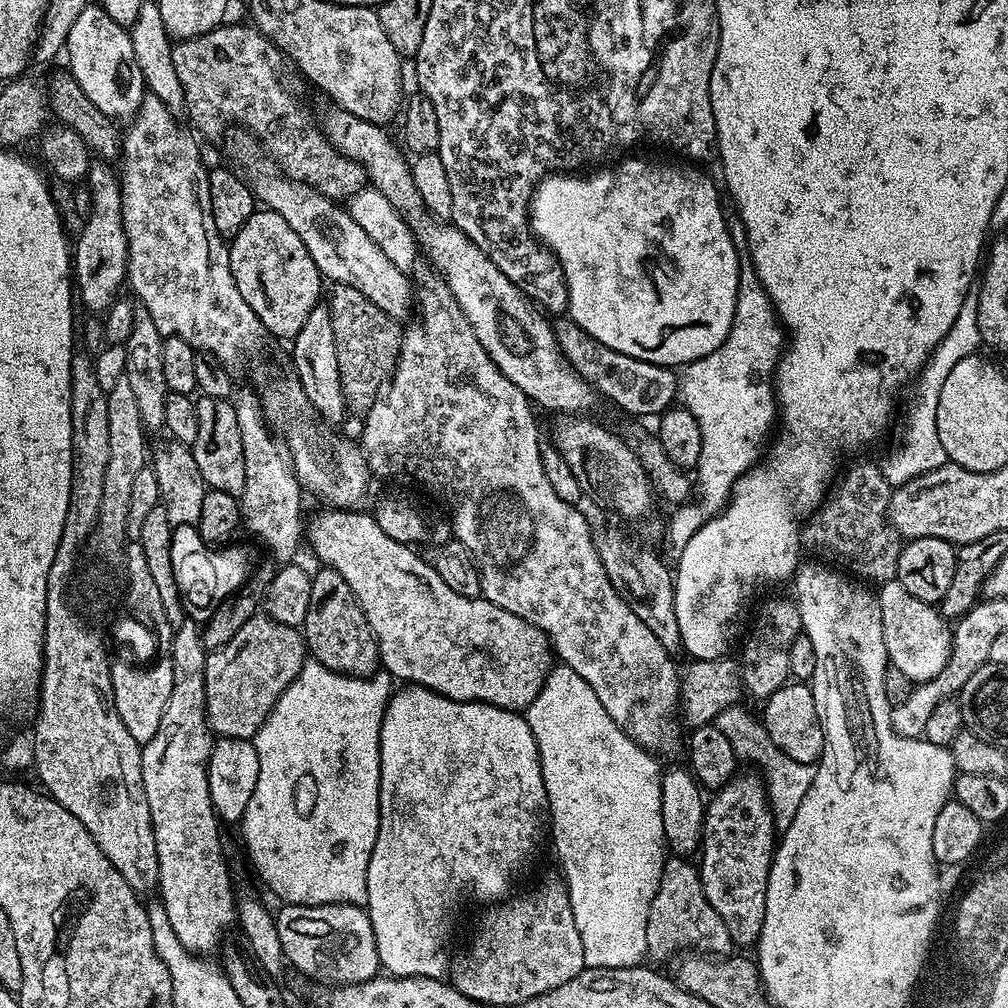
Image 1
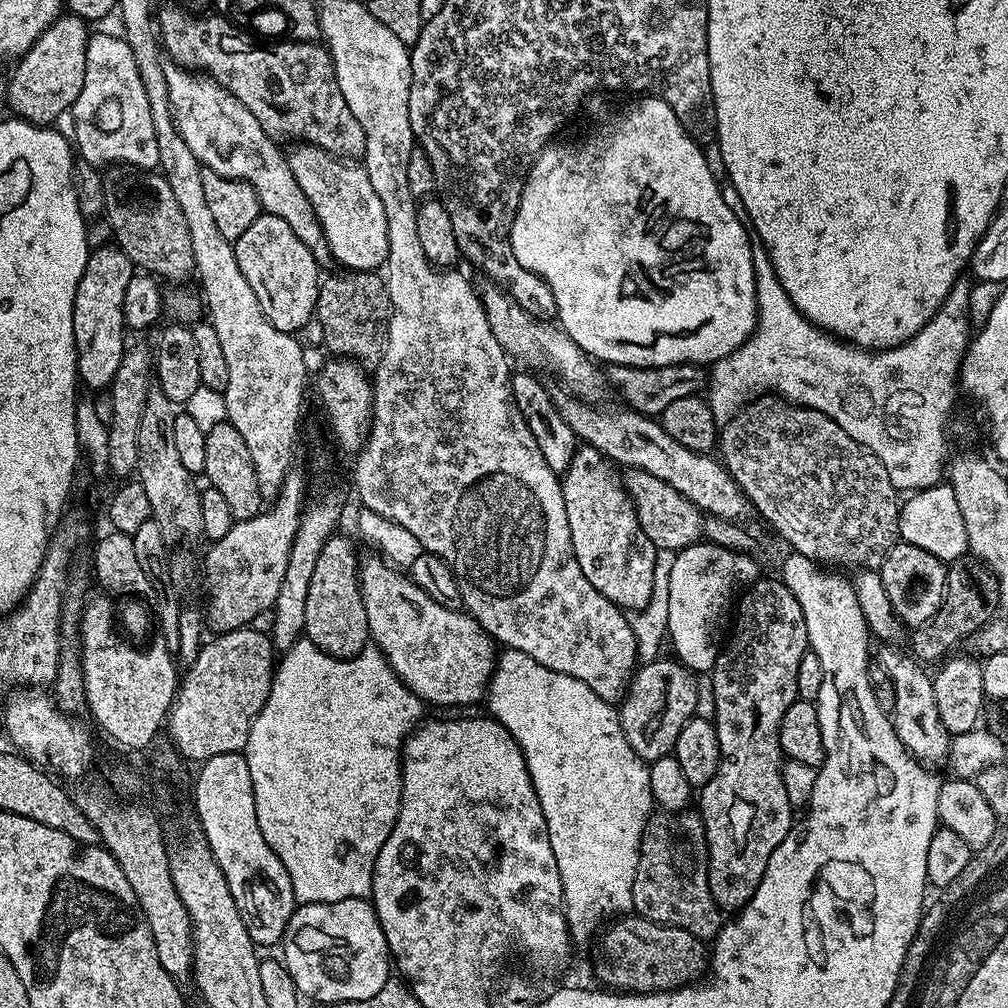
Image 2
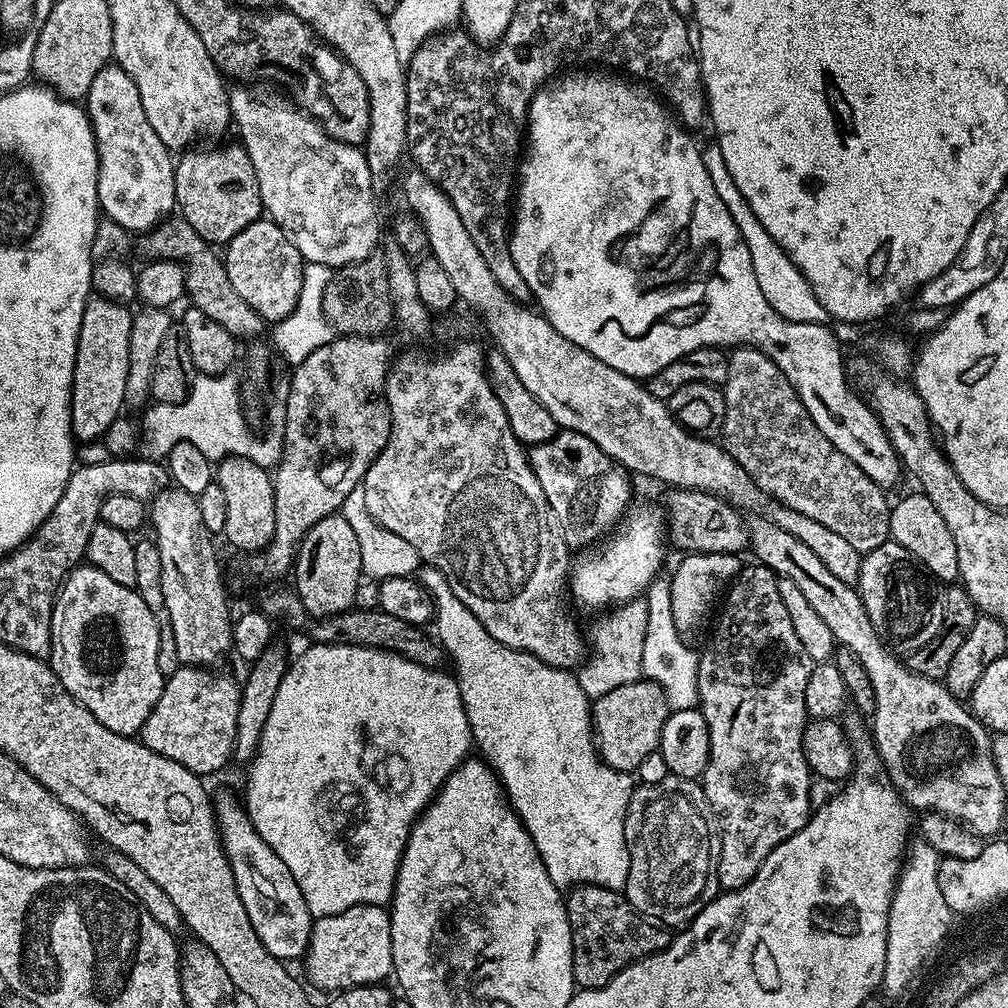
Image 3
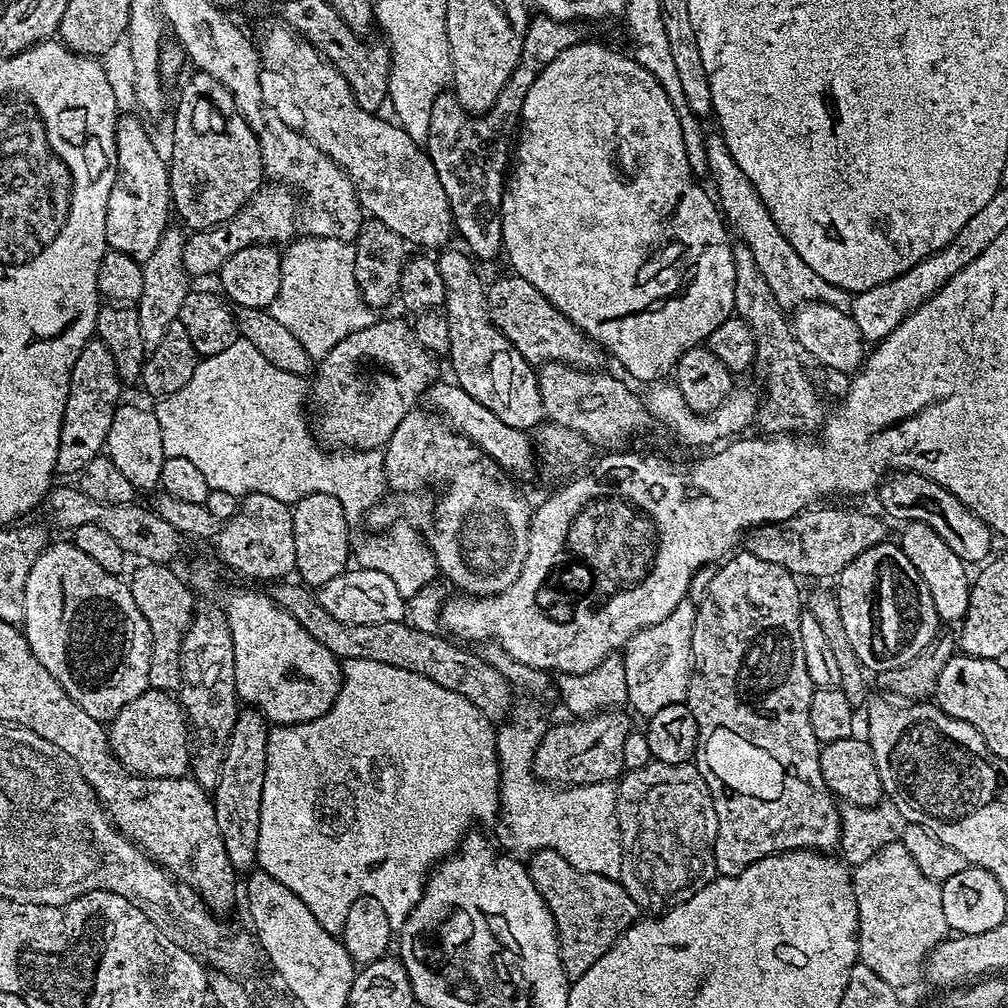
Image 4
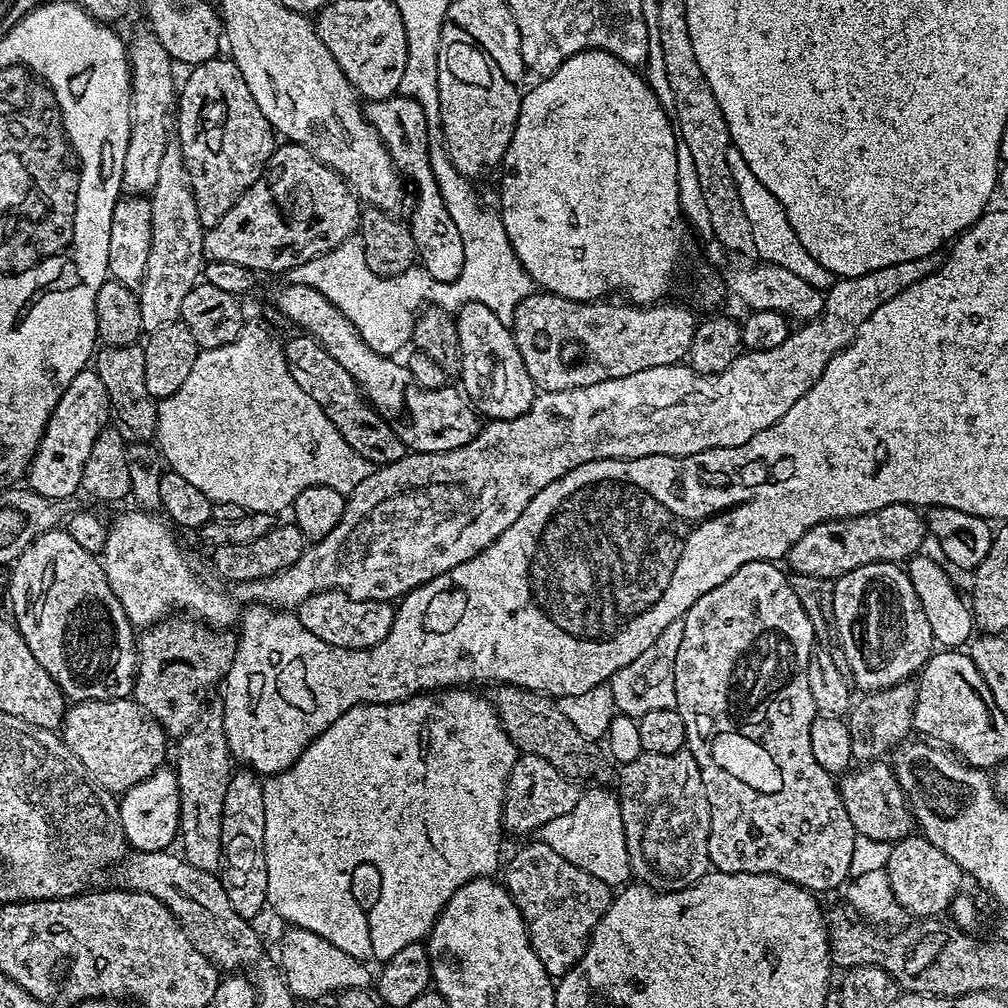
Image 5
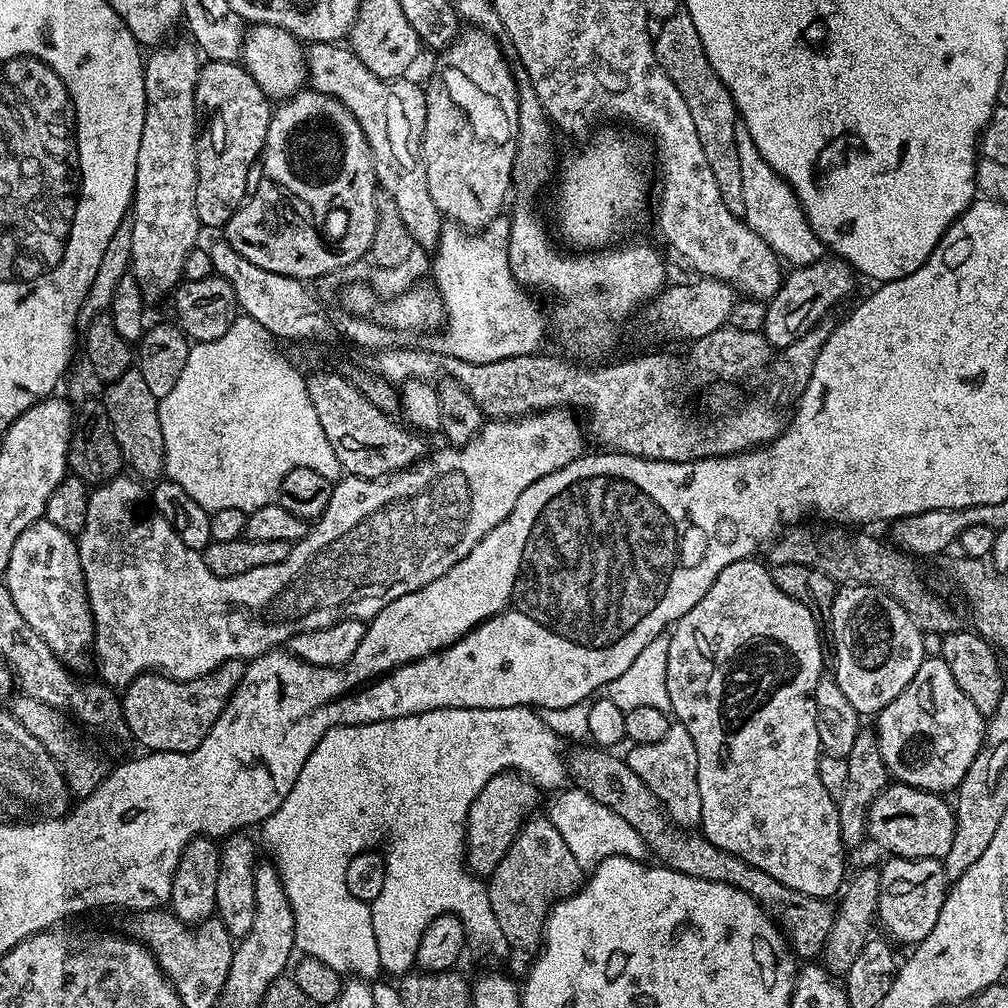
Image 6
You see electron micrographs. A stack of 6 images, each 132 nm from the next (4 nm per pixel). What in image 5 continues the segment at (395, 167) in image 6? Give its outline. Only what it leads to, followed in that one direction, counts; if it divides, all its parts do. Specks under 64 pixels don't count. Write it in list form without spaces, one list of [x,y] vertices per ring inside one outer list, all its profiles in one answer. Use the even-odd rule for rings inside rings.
[[[397,94],[385,100],[371,101],[367,105],[366,115],[382,138],[400,175],[406,178],[409,185],[416,184],[416,201],[412,204],[410,227],[419,263],[424,263],[423,271],[435,280],[457,280],[462,274],[464,261],[462,234],[458,234],[458,226],[454,226],[454,218],[450,218],[446,202],[442,202],[442,190],[438,190],[434,170],[430,170],[428,119],[422,106],[418,106],[418,102],[408,96]]]

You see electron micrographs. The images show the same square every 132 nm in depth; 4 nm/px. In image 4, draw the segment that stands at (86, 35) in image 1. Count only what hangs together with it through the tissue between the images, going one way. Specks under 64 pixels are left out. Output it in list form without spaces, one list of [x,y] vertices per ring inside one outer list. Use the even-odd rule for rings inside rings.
[[[117,115],[116,118],[116,181],[106,206],[106,238],[113,252],[121,252],[141,262],[154,254],[154,246],[170,227],[168,212],[173,211],[172,191],[168,181],[168,164],[160,157],[154,141],[144,129],[139,115]]]

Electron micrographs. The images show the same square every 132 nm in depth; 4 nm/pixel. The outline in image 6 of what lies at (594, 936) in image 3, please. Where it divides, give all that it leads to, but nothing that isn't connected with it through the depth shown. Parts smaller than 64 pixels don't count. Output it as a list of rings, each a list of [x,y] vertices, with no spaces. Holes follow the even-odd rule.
[[[536,814],[525,820],[506,858],[486,880],[494,915],[510,949],[535,953],[541,947],[544,922],[553,904],[579,892],[585,880],[586,869],[570,854],[570,846],[554,830],[547,815]]]

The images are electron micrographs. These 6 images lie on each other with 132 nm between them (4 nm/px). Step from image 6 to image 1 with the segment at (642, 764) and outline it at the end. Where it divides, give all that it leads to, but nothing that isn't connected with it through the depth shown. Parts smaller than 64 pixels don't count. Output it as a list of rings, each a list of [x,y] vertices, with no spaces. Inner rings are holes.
[[[672,858],[664,865],[658,894],[654,894],[654,902],[650,902],[650,914],[646,918],[646,950],[651,959],[671,961],[685,950],[723,958],[733,951],[730,930],[726,930],[726,922],[718,918],[714,906],[706,902],[697,865],[690,863]]]

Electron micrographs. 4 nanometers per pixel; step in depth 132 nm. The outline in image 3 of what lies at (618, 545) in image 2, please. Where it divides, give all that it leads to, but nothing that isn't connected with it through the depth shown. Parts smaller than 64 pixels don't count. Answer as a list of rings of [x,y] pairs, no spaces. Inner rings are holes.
[[[560,430],[554,438],[531,445],[527,453],[530,466],[542,486],[542,494],[546,494],[558,522],[567,526],[566,539],[569,545],[587,545],[592,532],[611,533],[633,503],[628,469],[616,460],[611,460],[597,444],[586,438],[586,434]],[[572,500],[588,500],[588,509],[581,514],[577,524],[568,528],[572,520]]]

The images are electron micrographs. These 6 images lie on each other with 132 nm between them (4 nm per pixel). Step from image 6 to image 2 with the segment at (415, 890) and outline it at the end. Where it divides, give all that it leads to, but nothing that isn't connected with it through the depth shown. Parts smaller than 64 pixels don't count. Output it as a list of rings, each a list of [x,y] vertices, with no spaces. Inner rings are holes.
[[[306,638],[297,640],[290,651],[279,657],[274,669],[270,694],[266,698],[266,706],[253,718],[248,728],[248,741],[244,747],[246,766],[250,766],[250,782],[254,782],[254,806],[258,810],[258,826],[262,826],[262,838],[282,858],[282,866],[286,866],[286,874],[290,874],[290,882],[294,886],[294,894],[300,904],[325,904],[326,902],[342,902],[346,898],[363,900],[372,895],[372,879],[374,878],[374,862],[378,852],[382,850],[382,842],[390,838],[390,830],[394,830],[394,822],[398,818],[400,799],[402,798],[402,749],[412,729],[425,719],[426,705],[419,700],[407,686],[394,674],[388,659],[382,650],[375,646],[363,648],[357,656],[348,660],[339,660],[314,646]]]

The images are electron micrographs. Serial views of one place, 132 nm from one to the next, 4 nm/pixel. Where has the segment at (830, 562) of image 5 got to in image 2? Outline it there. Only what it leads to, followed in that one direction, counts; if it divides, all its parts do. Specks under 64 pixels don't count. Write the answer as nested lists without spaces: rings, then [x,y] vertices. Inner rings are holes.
[[[629,468],[623,473],[624,489],[632,497],[636,506],[640,528],[650,538],[655,548],[679,552],[681,548],[689,548],[701,539],[705,517],[700,509],[695,508],[674,486],[666,486],[662,478],[654,478],[654,474],[646,474],[641,468]]]

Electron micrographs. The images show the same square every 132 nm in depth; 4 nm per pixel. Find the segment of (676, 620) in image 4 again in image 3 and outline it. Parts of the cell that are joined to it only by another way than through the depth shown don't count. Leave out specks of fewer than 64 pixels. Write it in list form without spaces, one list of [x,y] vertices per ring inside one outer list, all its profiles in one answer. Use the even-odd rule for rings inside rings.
[[[669,547],[664,554],[658,574],[648,584],[646,599],[648,601],[646,638],[643,643],[642,664],[643,679],[652,680],[664,692],[669,709],[690,710],[700,704],[698,694],[699,655],[687,648],[685,637],[678,634],[674,626],[674,606],[672,605],[672,576],[682,566],[686,553],[681,548]]]

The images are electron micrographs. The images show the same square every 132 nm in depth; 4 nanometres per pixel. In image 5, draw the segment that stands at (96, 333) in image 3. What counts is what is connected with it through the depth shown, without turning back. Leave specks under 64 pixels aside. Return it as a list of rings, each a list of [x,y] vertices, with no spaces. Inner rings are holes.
[[[85,370],[66,386],[66,394],[54,406],[52,417],[44,428],[38,450],[26,473],[27,487],[51,500],[71,501],[75,492],[81,491],[82,470],[86,467],[86,458],[90,458],[90,449],[94,438],[105,428],[110,420],[106,386],[98,378],[95,370]]]

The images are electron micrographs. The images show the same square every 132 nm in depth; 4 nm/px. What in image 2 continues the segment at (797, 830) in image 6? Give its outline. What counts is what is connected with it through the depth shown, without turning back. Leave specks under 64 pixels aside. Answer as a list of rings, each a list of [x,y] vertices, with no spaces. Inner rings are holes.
[[[757,579],[739,597],[740,609],[737,612],[735,609],[730,635],[710,673],[714,686],[714,723],[720,747],[720,765],[714,778],[710,778],[710,782],[699,789],[698,811],[708,843],[710,894],[716,907],[721,910],[745,908],[750,898],[754,898],[754,890],[758,890],[758,882],[762,882],[774,850],[778,850],[778,846],[787,838],[794,823],[794,809],[783,782],[780,727],[782,714],[786,714],[788,707],[798,699],[798,662],[802,662],[809,646],[806,622],[802,606],[798,606],[798,598],[790,594],[783,579],[775,579]]]

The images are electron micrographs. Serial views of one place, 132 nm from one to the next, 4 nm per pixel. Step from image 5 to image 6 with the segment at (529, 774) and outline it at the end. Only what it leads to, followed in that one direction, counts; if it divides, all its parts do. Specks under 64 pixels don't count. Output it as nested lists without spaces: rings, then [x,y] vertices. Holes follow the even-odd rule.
[[[516,770],[500,772],[486,786],[482,794],[474,798],[468,815],[468,835],[466,837],[467,870],[477,877],[487,878],[506,858],[514,838],[519,834],[525,820],[537,811],[540,804],[541,789],[528,776]]]

